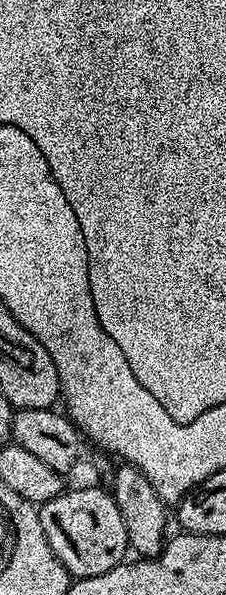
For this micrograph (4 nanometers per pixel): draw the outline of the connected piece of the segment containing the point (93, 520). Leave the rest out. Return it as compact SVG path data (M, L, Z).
M94 487L64 490L57 498L38 505L41 530L53 554L57 554L61 566L75 578L105 574L105 570L124 563L123 555L129 552L125 522L121 510L117 510L115 497L106 487Z

